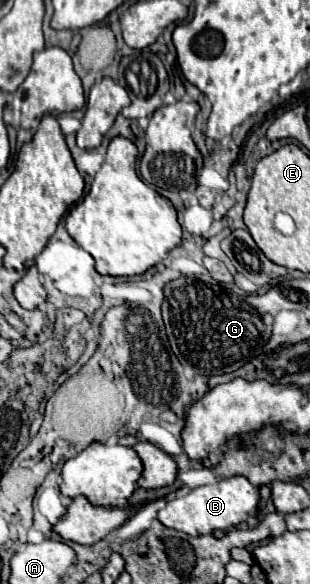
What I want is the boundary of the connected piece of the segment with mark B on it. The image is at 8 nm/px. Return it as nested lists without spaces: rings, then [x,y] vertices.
[[[235,475],[229,479],[221,479],[213,485],[203,485],[197,489],[191,489],[185,497],[167,501],[165,507],[159,511],[159,521],[165,527],[185,531],[189,535],[203,535],[203,533],[213,533],[215,529],[231,529],[237,527],[239,523],[247,521],[257,513],[259,505],[259,489],[253,487],[245,477]]]

